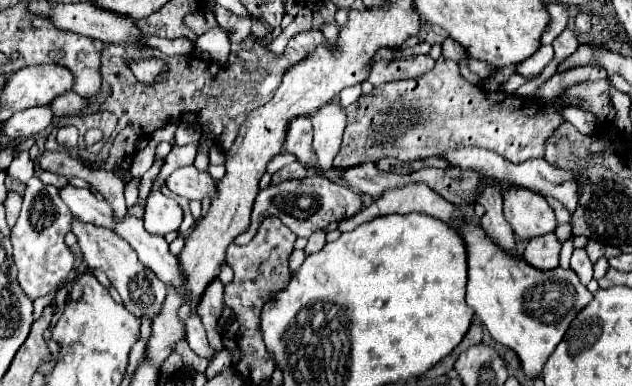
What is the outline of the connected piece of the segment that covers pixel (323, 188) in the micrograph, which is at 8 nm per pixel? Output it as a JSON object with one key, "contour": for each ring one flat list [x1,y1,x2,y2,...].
{"contour":[[315,173,303,179,289,179,283,181,279,185,269,185,267,189,261,189,255,205,253,205,253,213,251,213,251,225,245,233,241,233,235,243,237,245,247,245,251,241,251,237,257,233,261,221,269,215,279,217,297,237,309,237,311,233,325,229,329,223,339,223,345,217,355,215,357,211,361,211,361,197,351,193,349,187,341,187,335,185,333,181,329,181,327,177]]}

